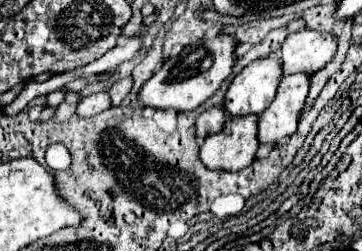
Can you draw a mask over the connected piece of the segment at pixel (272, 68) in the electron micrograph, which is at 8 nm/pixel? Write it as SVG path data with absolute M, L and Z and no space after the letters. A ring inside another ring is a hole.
M277 58L253 60L233 78L225 92L223 110L229 116L261 114L277 94L281 72Z

